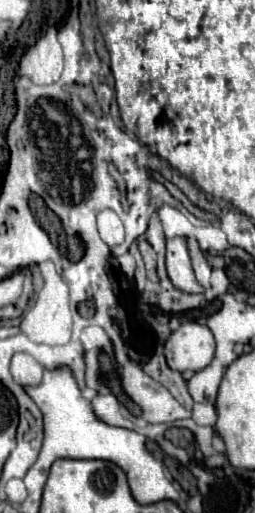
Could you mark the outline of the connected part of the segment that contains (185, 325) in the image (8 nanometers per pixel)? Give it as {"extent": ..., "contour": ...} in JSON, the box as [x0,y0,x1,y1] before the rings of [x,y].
{"extent":[164,319,214,371],"contour":[[[182,319],[180,327],[172,331],[164,345],[164,355],[174,371],[202,371],[214,357],[214,335],[206,325]]]}

